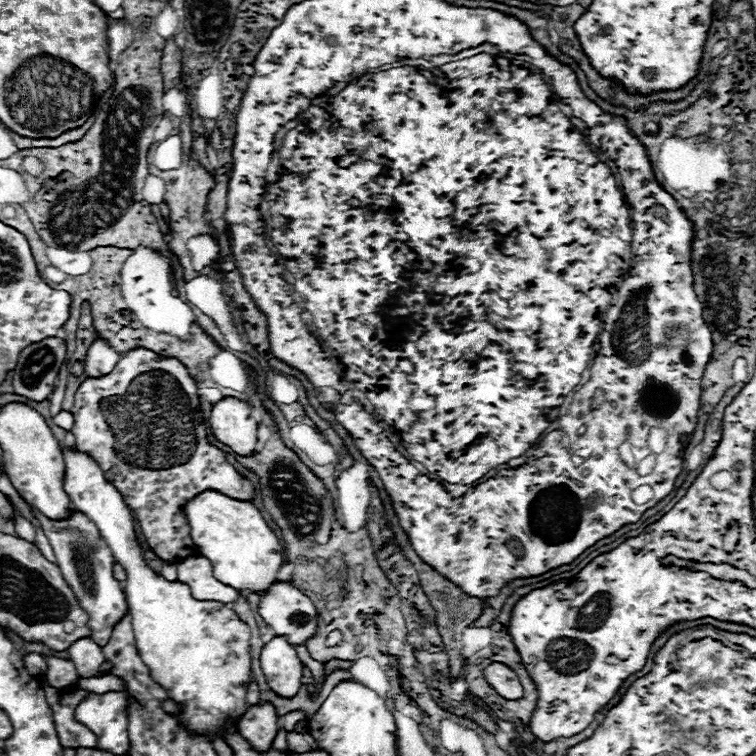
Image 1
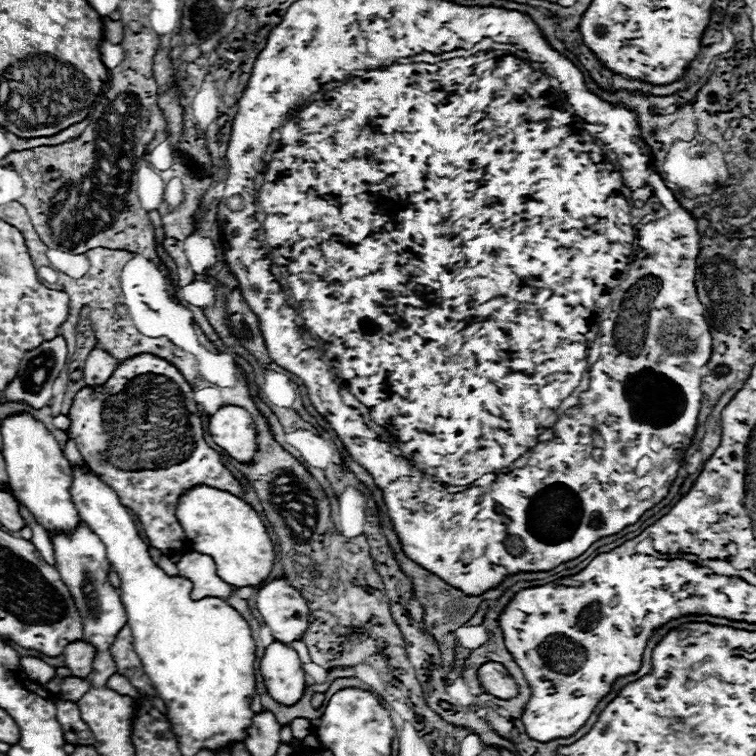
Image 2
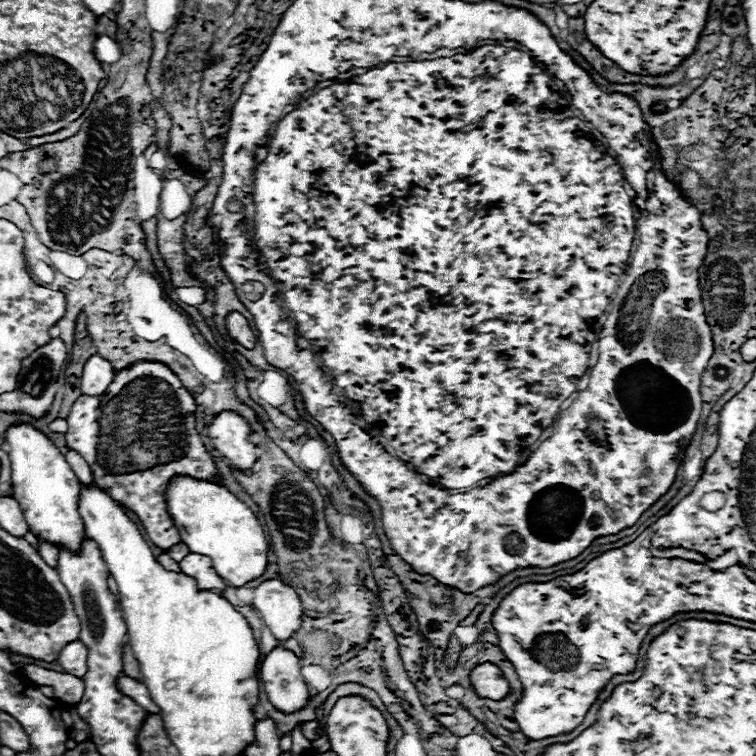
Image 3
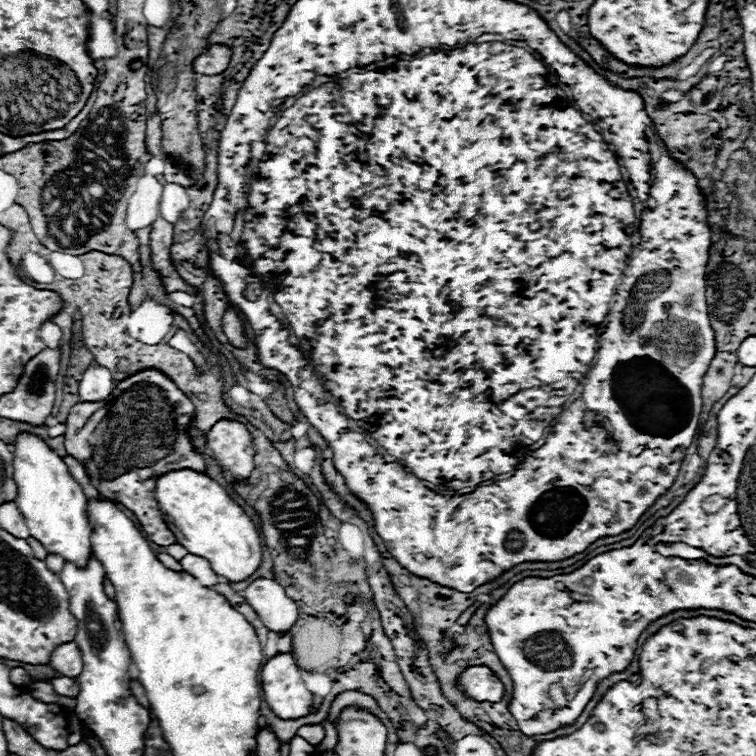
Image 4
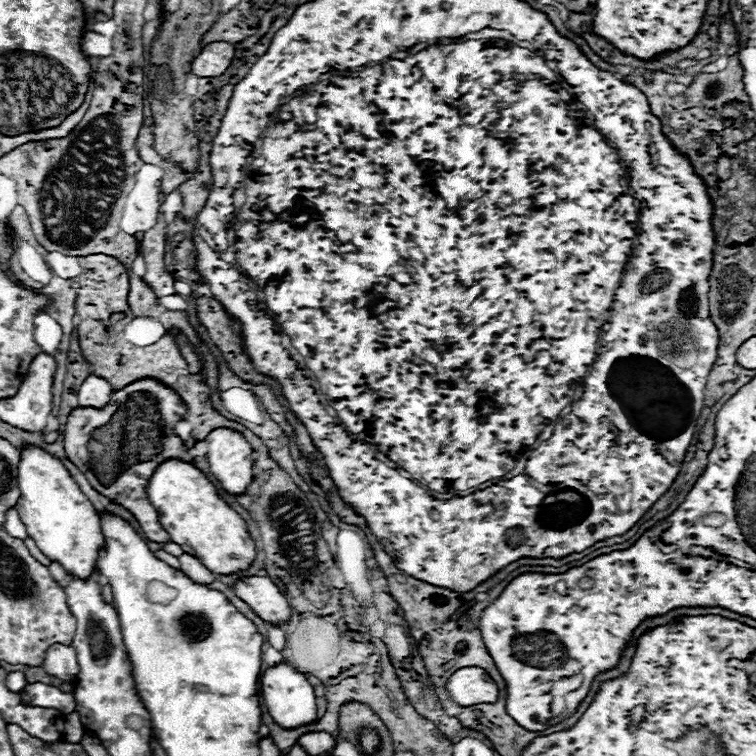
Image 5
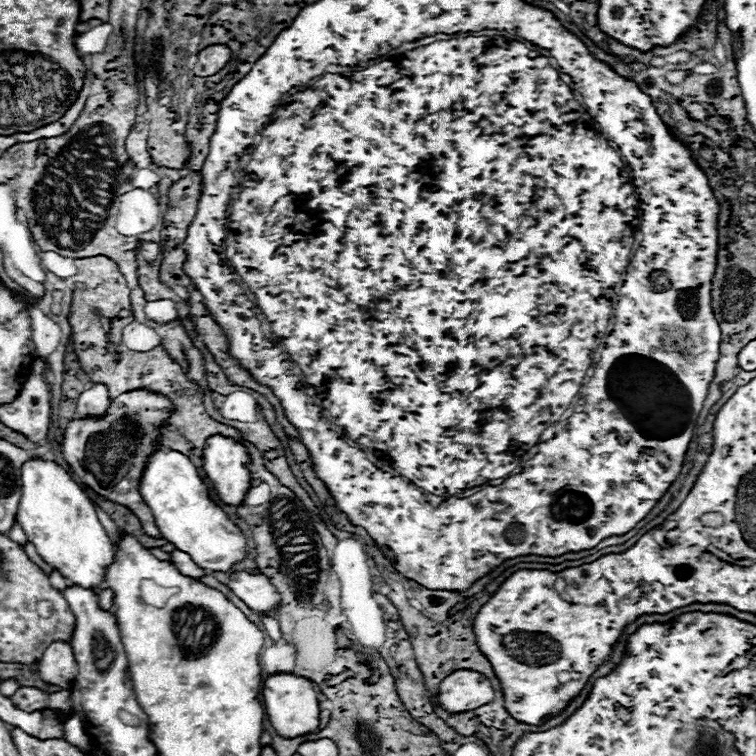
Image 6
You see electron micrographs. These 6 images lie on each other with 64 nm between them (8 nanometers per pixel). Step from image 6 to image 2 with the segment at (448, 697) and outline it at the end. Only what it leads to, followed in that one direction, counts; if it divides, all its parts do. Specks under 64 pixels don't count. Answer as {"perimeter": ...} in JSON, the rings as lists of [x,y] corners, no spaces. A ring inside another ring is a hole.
{"perimeter":[[[488,662],[484,666],[480,666],[478,670],[478,680],[482,682],[482,686],[494,694],[496,698],[514,698],[518,696],[518,686],[514,682],[514,678],[508,674],[508,670],[498,664],[498,662]]]}

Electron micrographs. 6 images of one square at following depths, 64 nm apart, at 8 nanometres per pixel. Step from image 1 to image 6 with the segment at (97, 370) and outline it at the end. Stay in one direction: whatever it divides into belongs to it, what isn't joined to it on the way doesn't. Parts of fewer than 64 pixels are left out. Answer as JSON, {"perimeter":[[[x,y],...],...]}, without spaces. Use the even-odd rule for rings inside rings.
{"perimeter":[[[90,384],[88,390],[84,390],[78,396],[78,408],[76,416],[102,416],[110,406],[108,388],[104,384]]]}

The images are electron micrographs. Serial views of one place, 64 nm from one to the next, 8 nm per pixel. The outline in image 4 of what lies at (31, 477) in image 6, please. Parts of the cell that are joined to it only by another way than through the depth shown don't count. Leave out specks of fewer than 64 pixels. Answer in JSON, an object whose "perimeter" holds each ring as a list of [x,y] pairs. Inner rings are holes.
{"perimeter":[[[22,432],[16,436],[12,446],[14,482],[18,488],[14,502],[24,516],[30,536],[42,542],[48,552],[60,554],[64,560],[70,560],[76,566],[84,566],[92,552],[92,526],[86,516],[86,496],[80,484],[70,474],[62,456],[58,456],[42,438]]]}

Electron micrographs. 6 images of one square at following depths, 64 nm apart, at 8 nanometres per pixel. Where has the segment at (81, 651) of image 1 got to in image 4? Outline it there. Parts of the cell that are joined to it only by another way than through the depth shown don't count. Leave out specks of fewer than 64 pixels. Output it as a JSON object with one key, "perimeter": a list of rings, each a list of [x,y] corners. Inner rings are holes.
{"perimeter":[[[68,642],[68,644],[62,644],[60,648],[56,648],[56,652],[52,652],[50,666],[56,668],[62,676],[70,676],[70,678],[80,676],[82,674],[82,652],[80,652],[78,644]]]}

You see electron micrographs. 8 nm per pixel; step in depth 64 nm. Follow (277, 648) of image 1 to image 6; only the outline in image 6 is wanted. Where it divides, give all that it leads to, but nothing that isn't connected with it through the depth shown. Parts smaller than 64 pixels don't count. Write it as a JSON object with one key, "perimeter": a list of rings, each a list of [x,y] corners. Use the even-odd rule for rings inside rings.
{"perimeter":[[[278,672],[278,674],[270,674],[264,680],[264,708],[268,714],[268,720],[272,722],[274,730],[286,738],[294,738],[298,734],[306,734],[306,732],[314,732],[318,728],[318,716],[320,716],[320,708],[318,708],[318,700],[316,700],[316,690],[312,686],[310,680],[290,674],[290,672]]]}

